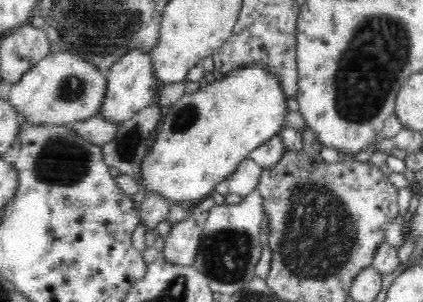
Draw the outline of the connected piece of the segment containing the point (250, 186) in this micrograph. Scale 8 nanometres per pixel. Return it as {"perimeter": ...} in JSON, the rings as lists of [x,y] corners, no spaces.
{"perimeter":[[[247,156],[237,165],[233,174],[216,184],[214,190],[223,196],[238,194],[245,198],[257,188],[263,171],[264,168],[261,165],[258,165]]]}

